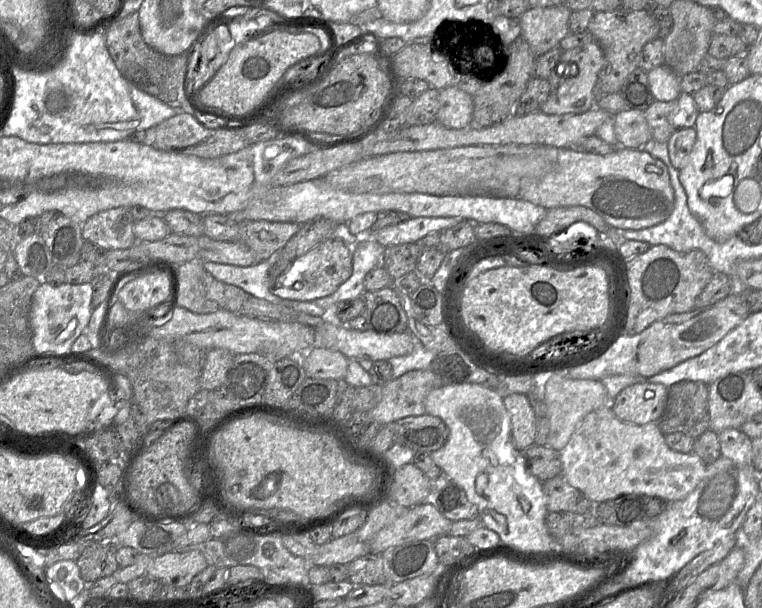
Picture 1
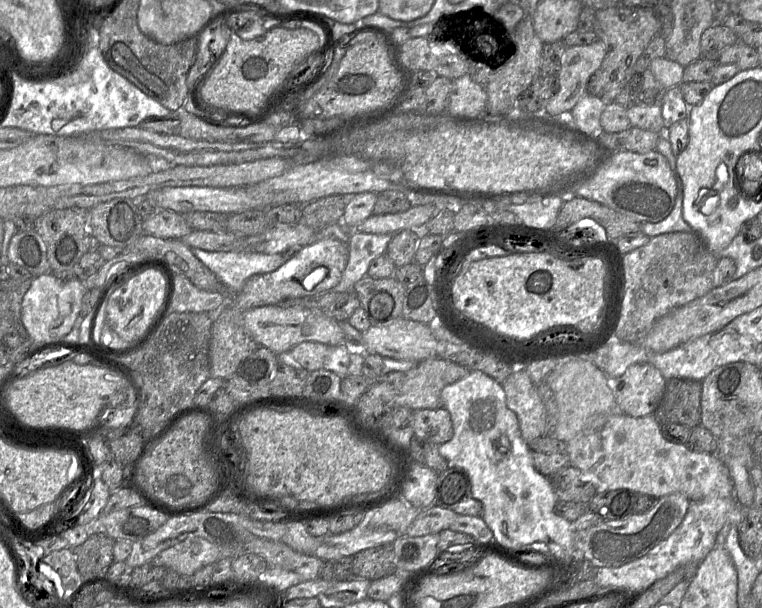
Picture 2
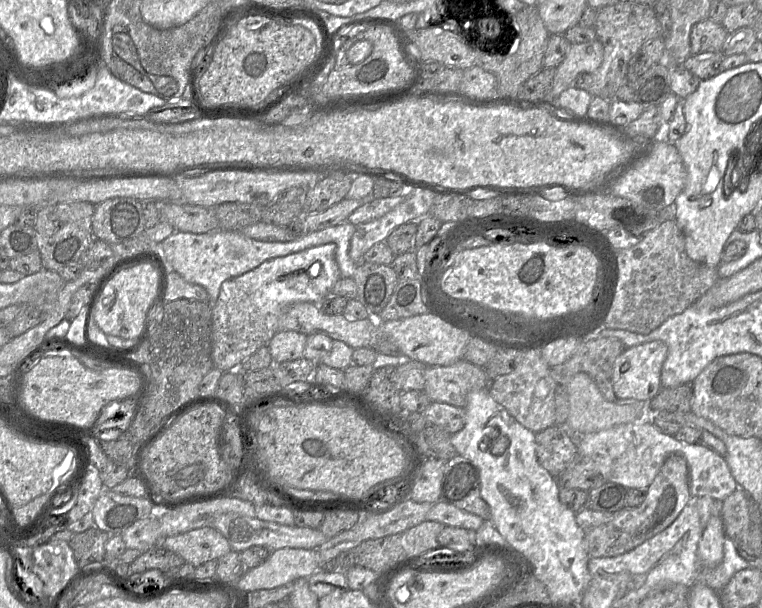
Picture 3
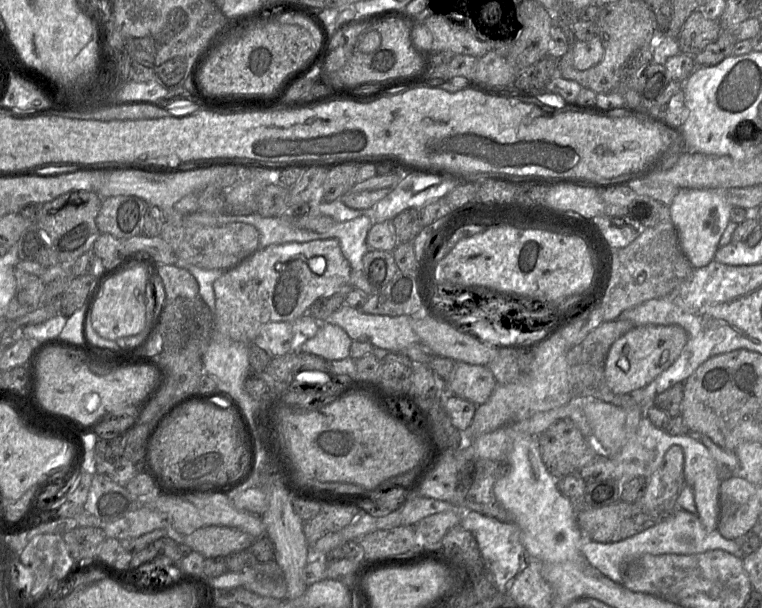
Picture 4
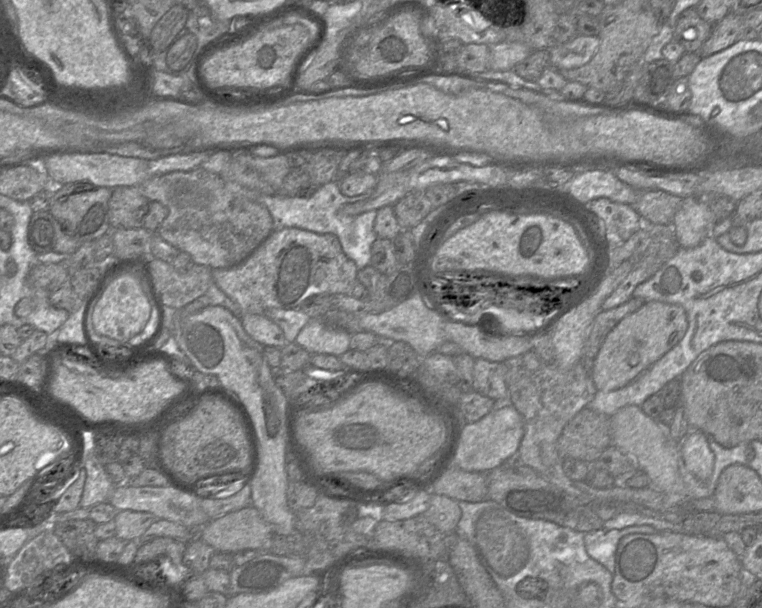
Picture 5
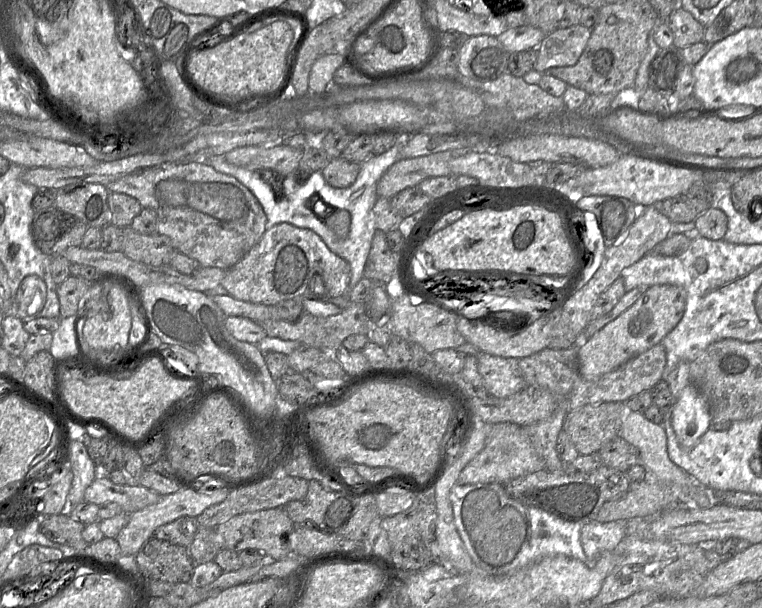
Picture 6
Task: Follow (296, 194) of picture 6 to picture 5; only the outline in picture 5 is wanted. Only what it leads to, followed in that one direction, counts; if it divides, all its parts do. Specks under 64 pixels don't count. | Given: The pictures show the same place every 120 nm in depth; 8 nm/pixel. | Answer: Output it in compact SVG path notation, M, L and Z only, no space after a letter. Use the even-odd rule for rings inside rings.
M222 177L221 179L228 190L249 200L261 203L272 218L273 231L284 228L298 228L317 234L332 234L338 238L342 251L355 263L358 271L370 265L371 248L378 238L374 231L376 210L367 211L359 215L344 215L343 207L358 201L358 196L347 197L343 195L337 181L328 182L314 189L309 196L287 197L278 194L260 194L236 182L227 181Z

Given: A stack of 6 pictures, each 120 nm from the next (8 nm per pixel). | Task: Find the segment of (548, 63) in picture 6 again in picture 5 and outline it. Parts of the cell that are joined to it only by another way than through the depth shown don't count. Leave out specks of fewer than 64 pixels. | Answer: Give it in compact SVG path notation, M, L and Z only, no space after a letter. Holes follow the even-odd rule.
M576 34L570 41L551 47L550 66L554 69L573 69L588 63L599 47L598 36Z

